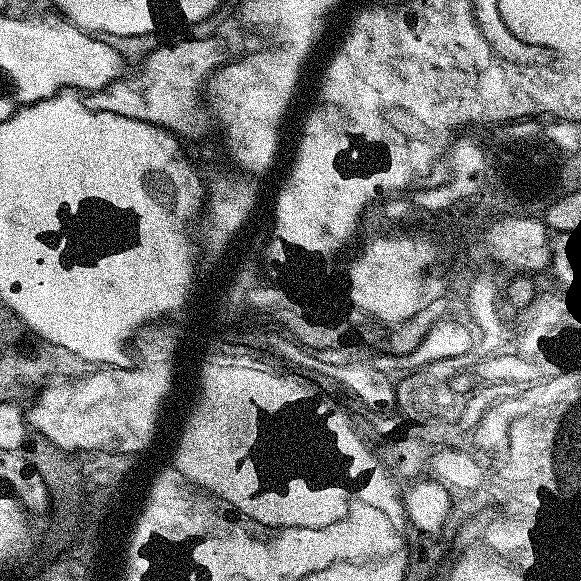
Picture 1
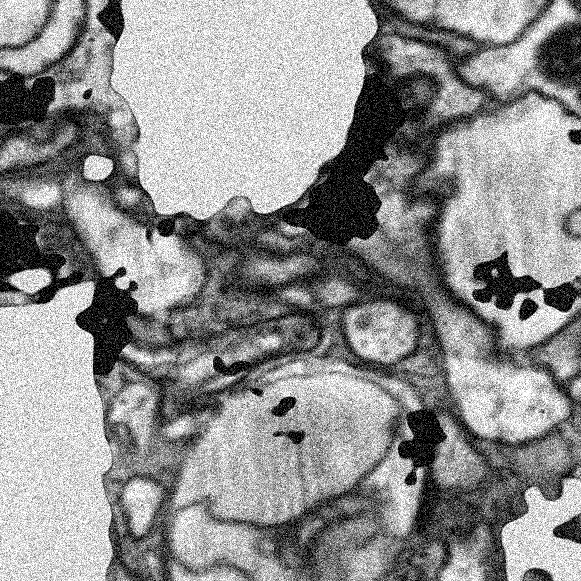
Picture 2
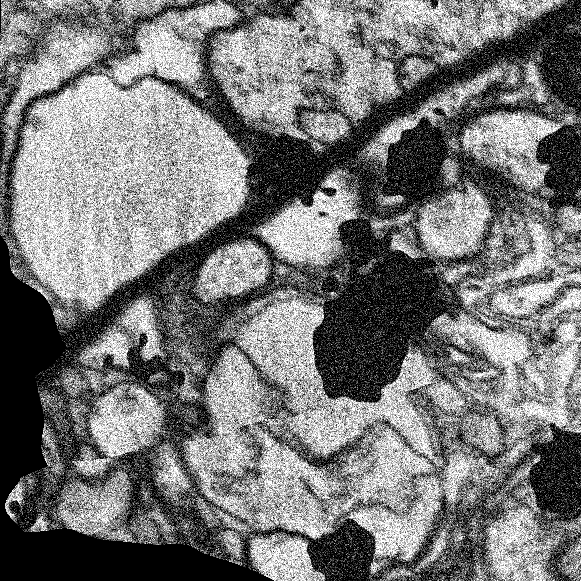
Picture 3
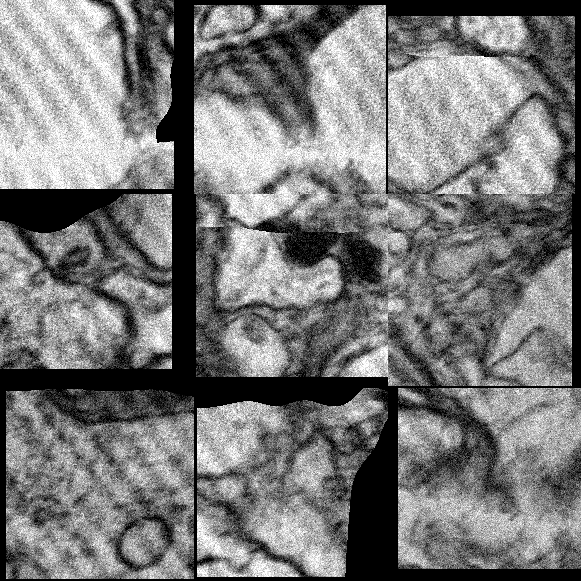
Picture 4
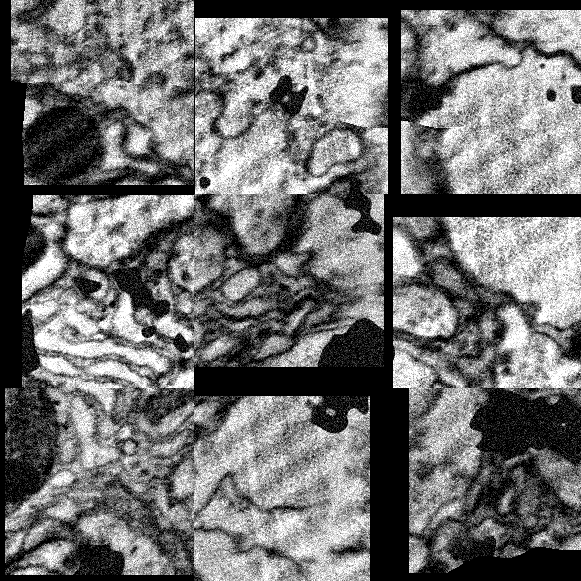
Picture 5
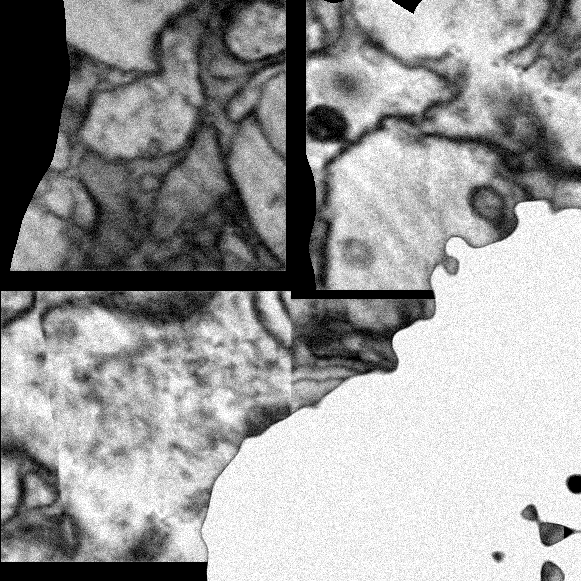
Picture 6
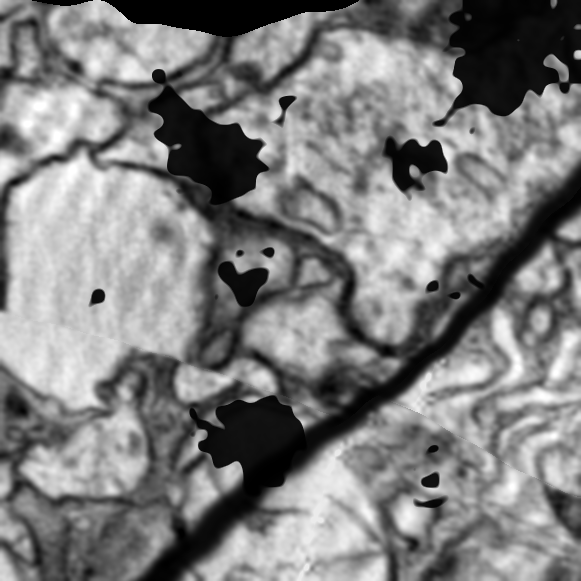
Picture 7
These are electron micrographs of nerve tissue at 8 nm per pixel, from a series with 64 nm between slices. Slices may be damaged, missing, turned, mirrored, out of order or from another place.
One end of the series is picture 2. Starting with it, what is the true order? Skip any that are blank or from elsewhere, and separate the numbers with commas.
2, 6, 1, 7, 5, 4, 3

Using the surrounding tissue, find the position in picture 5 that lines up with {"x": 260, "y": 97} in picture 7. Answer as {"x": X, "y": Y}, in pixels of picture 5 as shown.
{"x": 335, "y": 39}

